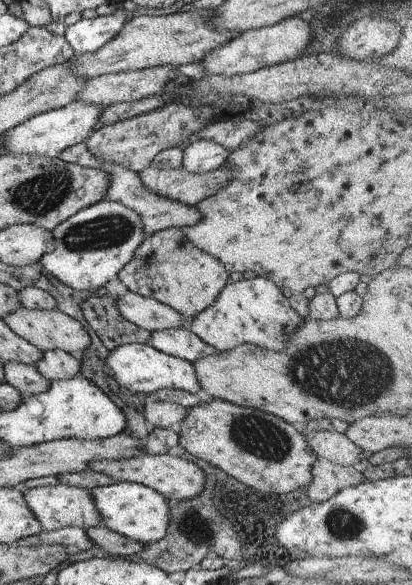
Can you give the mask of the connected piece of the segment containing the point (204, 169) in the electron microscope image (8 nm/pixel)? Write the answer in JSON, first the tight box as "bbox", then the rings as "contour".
{"bbox":[182,140,229,174],"contour":[[[196,140],[183,147],[182,168],[191,174],[203,174],[222,167],[229,150],[211,140]]]}

